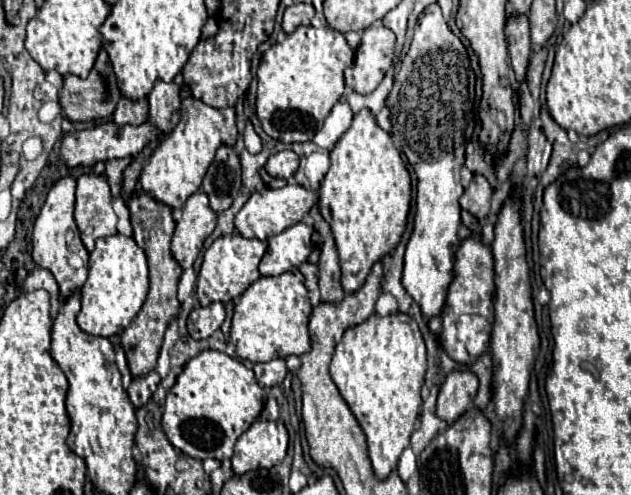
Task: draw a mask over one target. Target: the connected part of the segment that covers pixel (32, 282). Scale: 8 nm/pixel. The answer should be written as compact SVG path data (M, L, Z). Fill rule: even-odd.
M34 268L28 278L24 280L24 286L22 286L22 292L32 292L32 290L38 290L38 288L44 288L46 292L50 292L50 304L52 304L52 318L56 318L60 306L62 306L62 300L60 300L60 288L58 288L58 282L56 278L52 276L50 270L46 268Z

